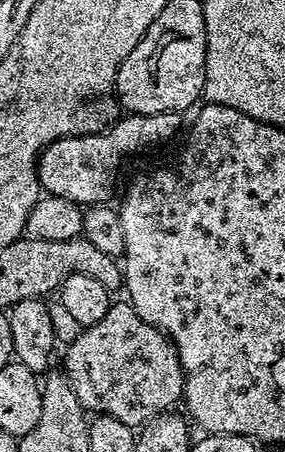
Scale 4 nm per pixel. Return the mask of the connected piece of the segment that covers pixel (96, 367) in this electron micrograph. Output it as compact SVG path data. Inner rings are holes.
M127 300L121 302L113 301L109 305L106 316L102 320L98 320L98 324L93 326L86 326L81 329L80 335L74 339L73 342L67 343L64 354L64 365L62 370L69 382L71 382L74 392L78 396L78 400L84 405L85 411L97 410L95 413L100 416L107 416L110 418L117 418L122 424L131 426L133 428L143 427L145 424L152 421L152 419L161 412L167 411L175 402L179 403L184 396L184 370L180 367L180 357L176 355L176 348L172 345L167 334L162 331L154 329L150 324L146 324L146 320L142 320L138 316L138 312L132 307L132 303Z

